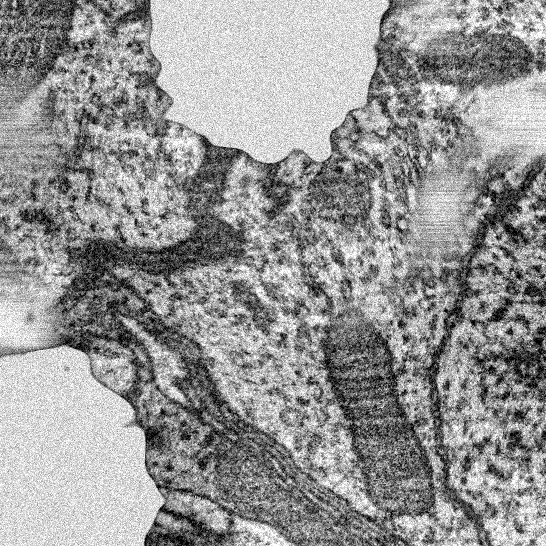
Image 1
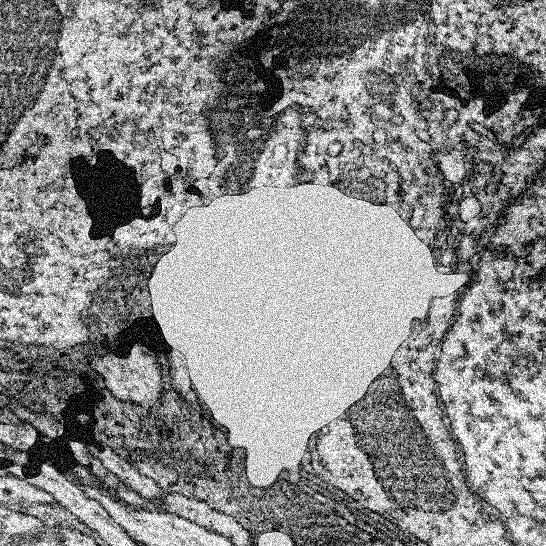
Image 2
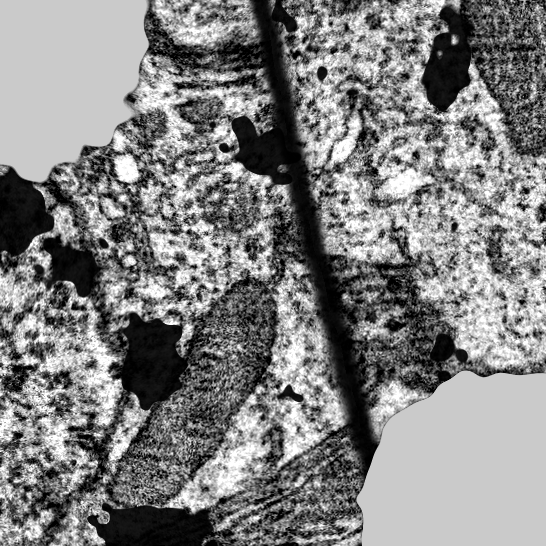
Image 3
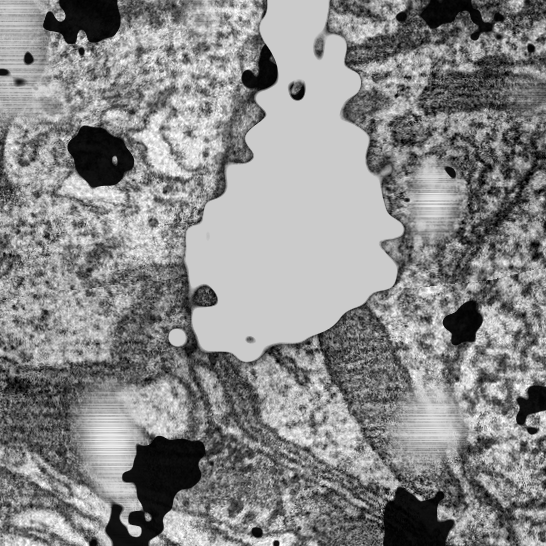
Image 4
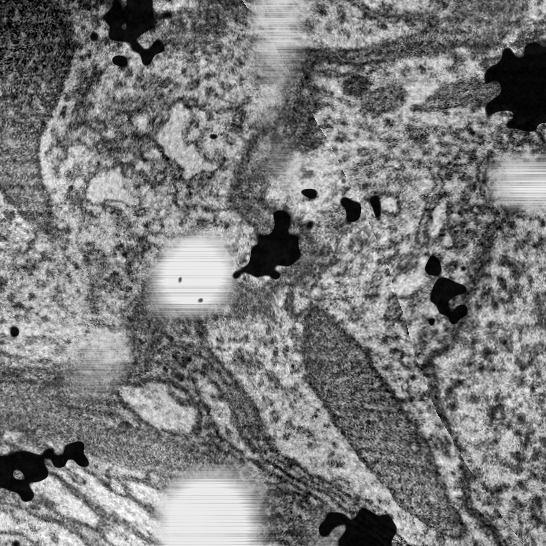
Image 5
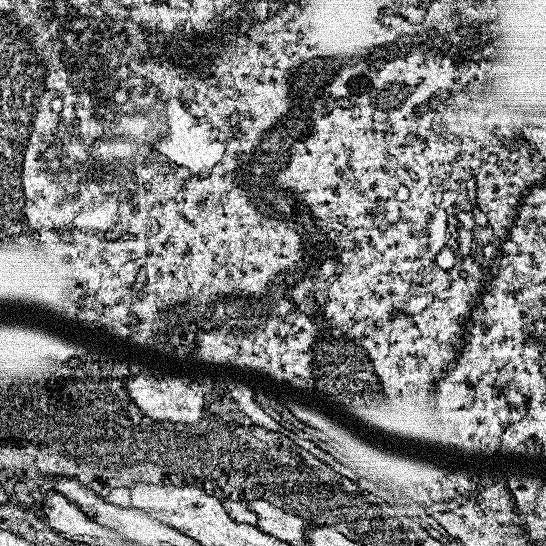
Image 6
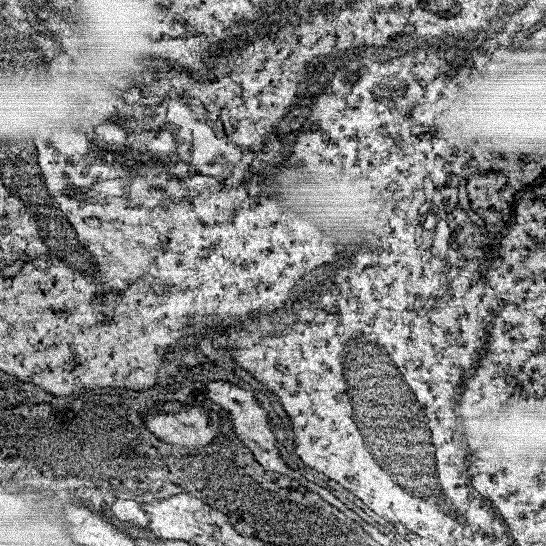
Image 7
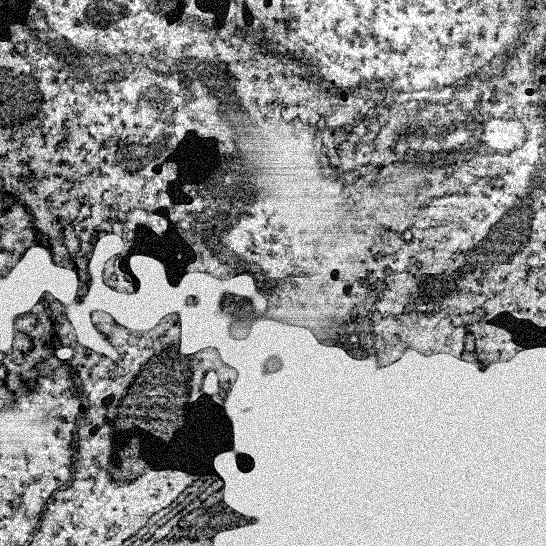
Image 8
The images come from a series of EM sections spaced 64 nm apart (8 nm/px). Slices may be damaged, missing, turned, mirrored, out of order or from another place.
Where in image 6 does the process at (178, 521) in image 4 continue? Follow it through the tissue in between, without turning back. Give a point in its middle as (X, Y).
(201, 517)

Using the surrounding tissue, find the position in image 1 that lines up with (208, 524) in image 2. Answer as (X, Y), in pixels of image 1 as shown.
(192, 512)

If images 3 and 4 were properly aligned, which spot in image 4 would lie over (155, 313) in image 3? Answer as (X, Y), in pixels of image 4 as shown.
(425, 315)

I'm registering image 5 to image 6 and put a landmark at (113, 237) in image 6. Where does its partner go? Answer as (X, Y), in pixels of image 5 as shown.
(118, 208)

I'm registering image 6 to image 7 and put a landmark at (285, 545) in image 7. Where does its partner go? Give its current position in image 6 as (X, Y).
(273, 506)

